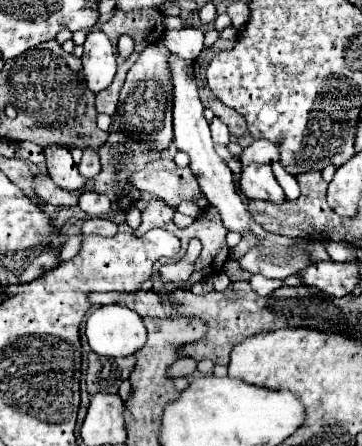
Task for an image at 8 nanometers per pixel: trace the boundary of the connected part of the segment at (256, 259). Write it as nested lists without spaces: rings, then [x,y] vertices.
[[[257,223],[251,225],[251,231],[259,237],[259,243],[245,257],[237,259],[241,269],[249,273],[261,273],[267,279],[285,279],[311,263],[307,253],[303,253],[293,239],[267,233]]]

